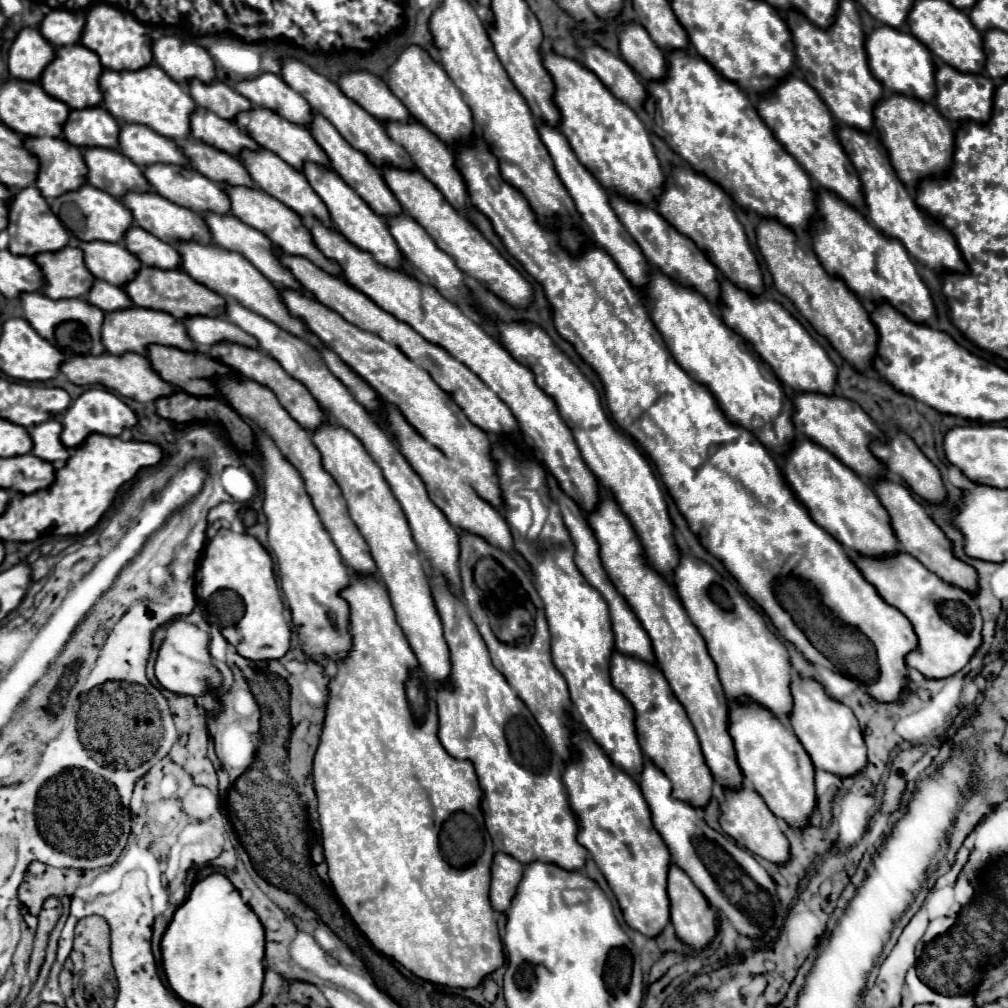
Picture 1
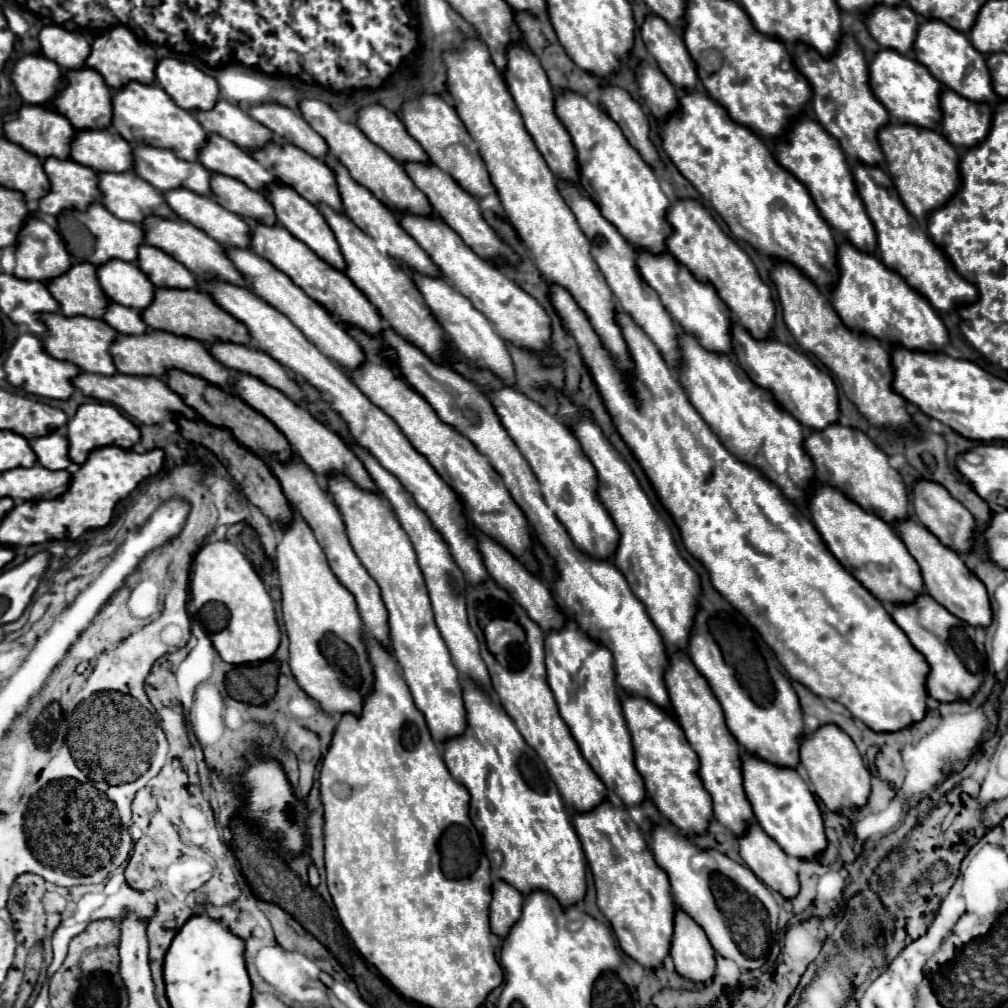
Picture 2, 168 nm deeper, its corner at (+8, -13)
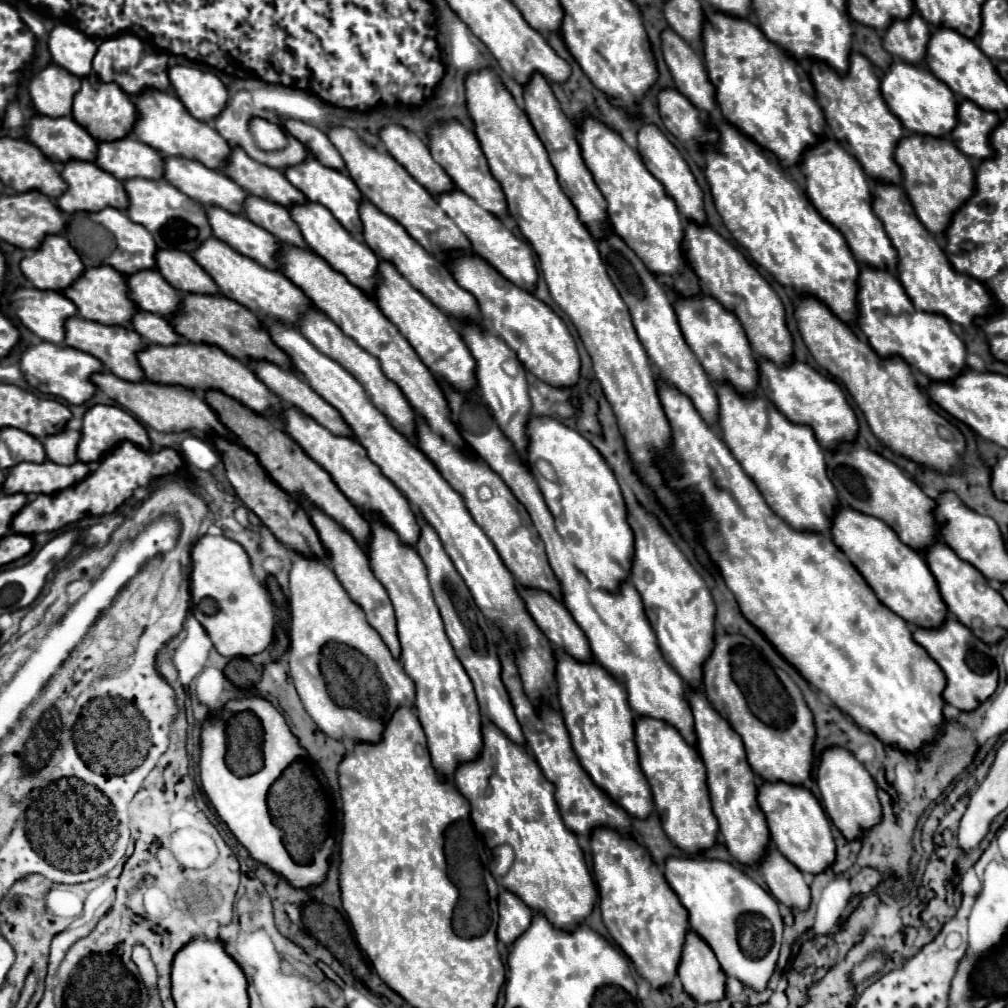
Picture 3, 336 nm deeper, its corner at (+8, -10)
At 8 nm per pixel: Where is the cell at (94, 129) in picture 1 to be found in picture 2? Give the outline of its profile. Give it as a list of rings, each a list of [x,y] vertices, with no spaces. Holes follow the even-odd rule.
[[[115,129],[79,131],[71,147],[71,159],[99,173],[133,169],[133,149]]]

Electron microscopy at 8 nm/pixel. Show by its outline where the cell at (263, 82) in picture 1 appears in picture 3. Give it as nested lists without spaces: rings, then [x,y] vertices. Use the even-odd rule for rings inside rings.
[[[283,120],[283,128],[293,134],[305,148],[309,154],[313,154],[321,164],[333,168],[333,170],[345,170],[345,162],[339,156],[339,152],[335,150],[335,146],[331,144],[331,140],[327,138],[325,132],[321,132],[319,128],[301,122],[301,120]]]

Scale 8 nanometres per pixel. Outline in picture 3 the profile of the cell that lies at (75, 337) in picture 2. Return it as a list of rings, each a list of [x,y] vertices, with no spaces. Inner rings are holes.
[[[71,316],[65,322],[65,344],[95,356],[97,360],[101,360],[101,364],[109,372],[113,372],[115,376],[119,376],[123,380],[131,380],[131,382],[145,380],[141,370],[137,370],[137,366],[133,366],[133,350],[137,350],[137,346],[141,346],[141,342],[143,342],[143,338],[131,326],[107,326],[107,324],[83,320],[79,316]]]

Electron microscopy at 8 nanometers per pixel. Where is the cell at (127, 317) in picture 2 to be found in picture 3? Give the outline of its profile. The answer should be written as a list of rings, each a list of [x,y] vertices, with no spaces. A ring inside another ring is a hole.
[[[137,310],[131,318],[131,326],[145,342],[165,342],[165,346],[169,346],[169,342],[179,342],[179,334],[173,334],[169,322],[159,314]]]

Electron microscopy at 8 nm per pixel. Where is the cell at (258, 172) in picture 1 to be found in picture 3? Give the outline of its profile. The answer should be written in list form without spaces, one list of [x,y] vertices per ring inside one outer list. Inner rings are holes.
[[[307,200],[307,202],[301,202],[301,204],[293,204],[289,208],[289,214],[291,214],[293,222],[297,222],[307,246],[315,254],[319,254],[323,260],[327,260],[333,270],[341,272],[351,284],[359,286],[363,292],[373,290],[379,258],[365,242],[355,240],[345,228],[341,228],[341,224],[333,218],[333,214],[329,214],[329,210],[325,210],[325,206],[321,206],[317,202]]]

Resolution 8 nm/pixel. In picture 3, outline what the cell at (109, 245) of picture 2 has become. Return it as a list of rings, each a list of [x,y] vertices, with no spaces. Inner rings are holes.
[[[105,208],[101,212],[75,212],[71,214],[65,238],[77,250],[87,266],[107,264],[121,274],[133,274],[137,270],[149,270],[153,266],[153,254],[157,250],[153,236],[143,226],[129,222],[129,216],[117,208]]]

